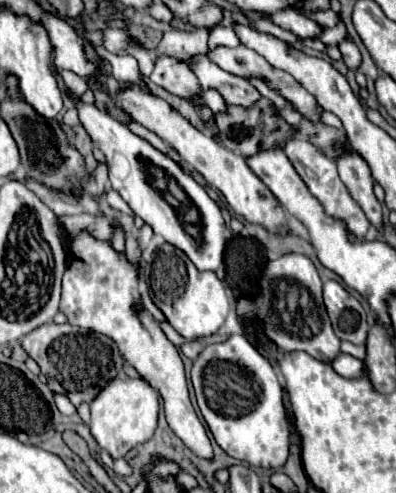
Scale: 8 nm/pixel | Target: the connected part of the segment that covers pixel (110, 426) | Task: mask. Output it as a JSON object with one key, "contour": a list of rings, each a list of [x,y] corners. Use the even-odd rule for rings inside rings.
{"contour":[[[115,378],[101,390],[101,394],[91,402],[91,434],[97,444],[111,454],[111,458],[123,458],[139,444],[145,444],[155,428],[157,428],[157,414],[159,414],[159,396],[145,380],[121,380]]]}

